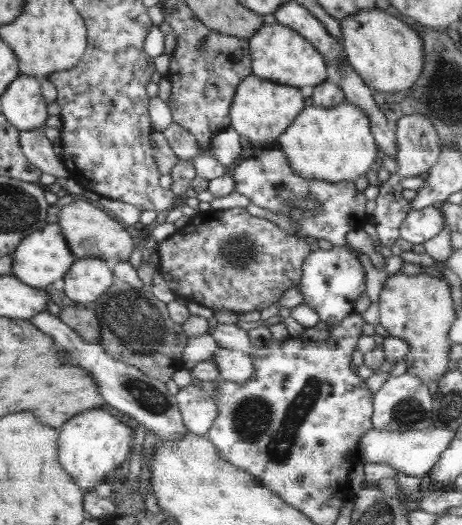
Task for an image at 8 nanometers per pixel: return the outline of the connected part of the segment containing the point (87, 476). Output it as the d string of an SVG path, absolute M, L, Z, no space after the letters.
M103 408L89 409L79 414L59 428L63 429L63 445L58 445L58 460L63 461L63 469L75 478L84 492L91 492L104 482L105 473L113 471L119 463L129 459L133 433L125 423L103 411Z

